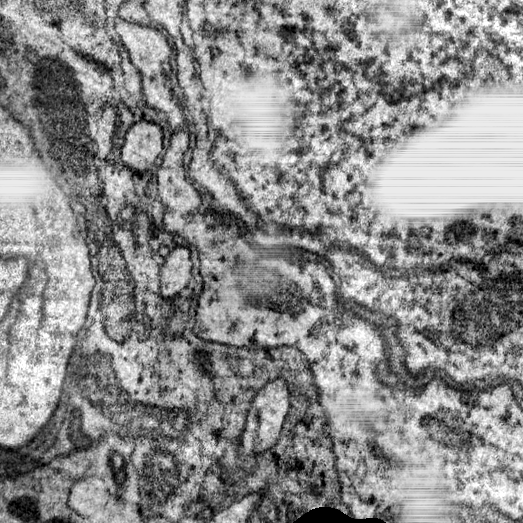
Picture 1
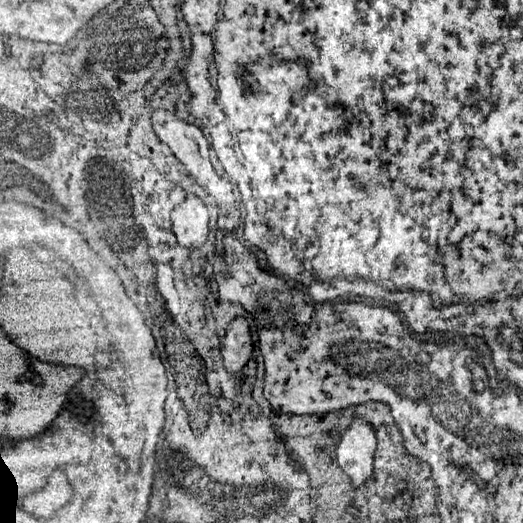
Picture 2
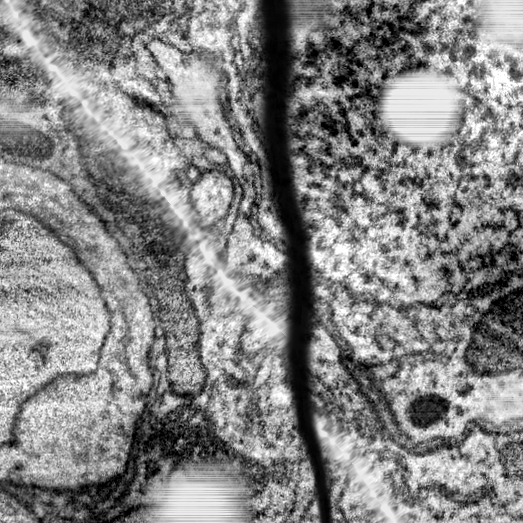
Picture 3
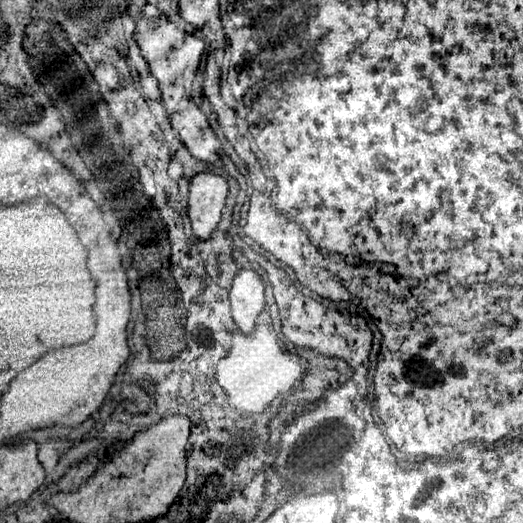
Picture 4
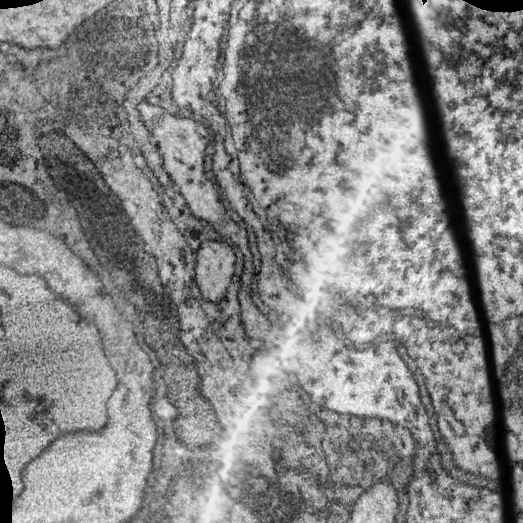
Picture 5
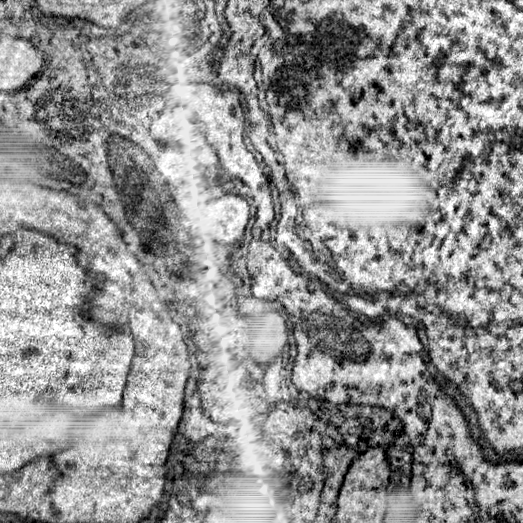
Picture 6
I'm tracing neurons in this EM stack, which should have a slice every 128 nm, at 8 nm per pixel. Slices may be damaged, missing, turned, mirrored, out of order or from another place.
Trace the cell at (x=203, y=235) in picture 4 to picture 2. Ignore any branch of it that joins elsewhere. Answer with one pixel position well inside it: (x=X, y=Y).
(x=190, y=220)

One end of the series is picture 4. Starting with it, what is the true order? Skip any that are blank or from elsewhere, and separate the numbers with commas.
4, 5, 3, 6, 1, 2

